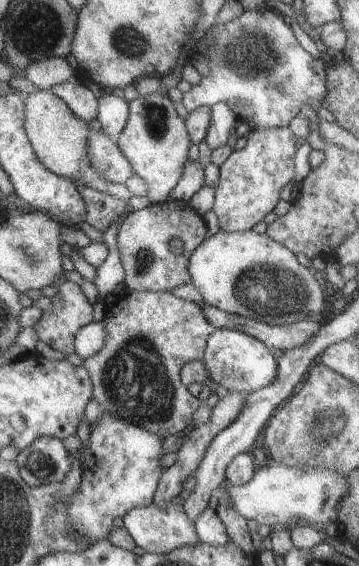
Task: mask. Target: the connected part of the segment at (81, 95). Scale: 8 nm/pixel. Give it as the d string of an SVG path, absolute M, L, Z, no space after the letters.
M71 76L65 83L48 89L61 98L79 119L91 123L98 114L98 99L91 89L81 84L80 77Z

